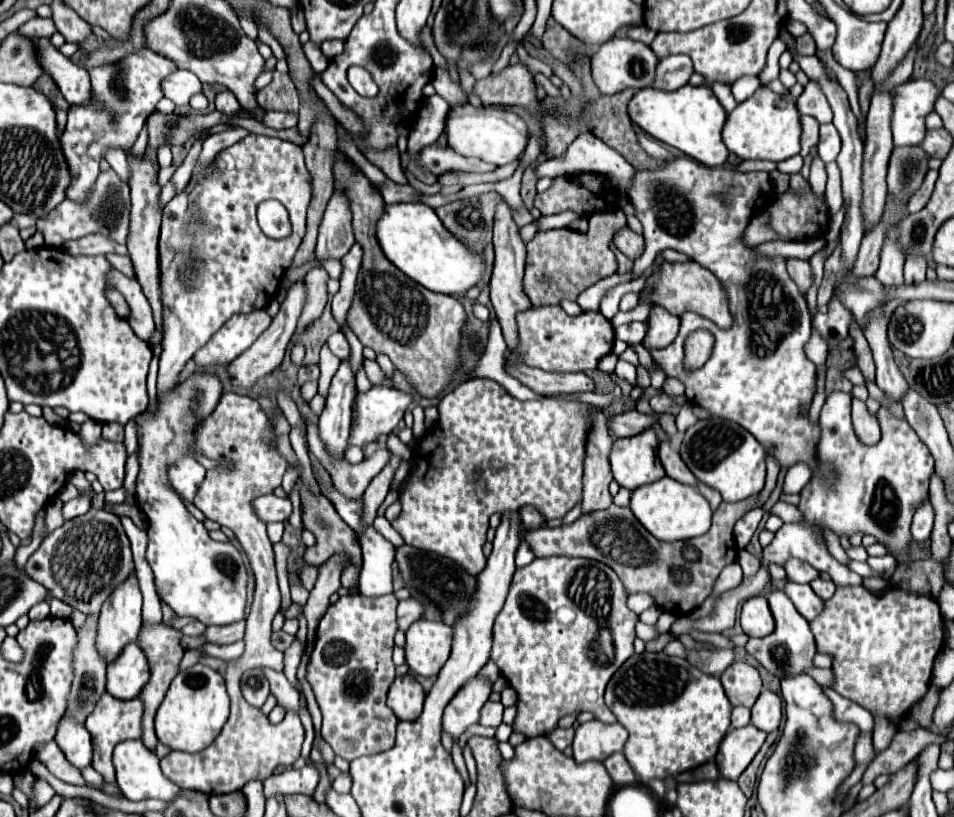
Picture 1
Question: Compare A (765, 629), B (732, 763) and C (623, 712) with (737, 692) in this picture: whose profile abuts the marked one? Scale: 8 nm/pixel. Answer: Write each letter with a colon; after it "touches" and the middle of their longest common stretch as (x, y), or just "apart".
A: apart
B: apart
C: touches (724, 692)

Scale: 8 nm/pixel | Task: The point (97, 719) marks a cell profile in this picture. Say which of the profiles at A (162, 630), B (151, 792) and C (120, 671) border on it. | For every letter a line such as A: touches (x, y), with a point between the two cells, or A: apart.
A: touches (142, 716)
B: touches (113, 751)
C: touches (120, 698)

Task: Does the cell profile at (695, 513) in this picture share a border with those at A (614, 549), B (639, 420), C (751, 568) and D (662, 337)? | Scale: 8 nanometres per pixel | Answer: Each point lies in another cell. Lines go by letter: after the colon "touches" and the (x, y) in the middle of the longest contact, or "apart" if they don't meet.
A: touches (667, 541)
B: apart
C: apart
D: apart

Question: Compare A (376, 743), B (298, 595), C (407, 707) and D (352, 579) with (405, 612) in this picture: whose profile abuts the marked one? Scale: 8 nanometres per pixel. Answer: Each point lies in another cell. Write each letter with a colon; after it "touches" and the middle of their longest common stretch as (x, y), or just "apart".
A: touches (396, 615)
B: apart
C: apart
D: apart

